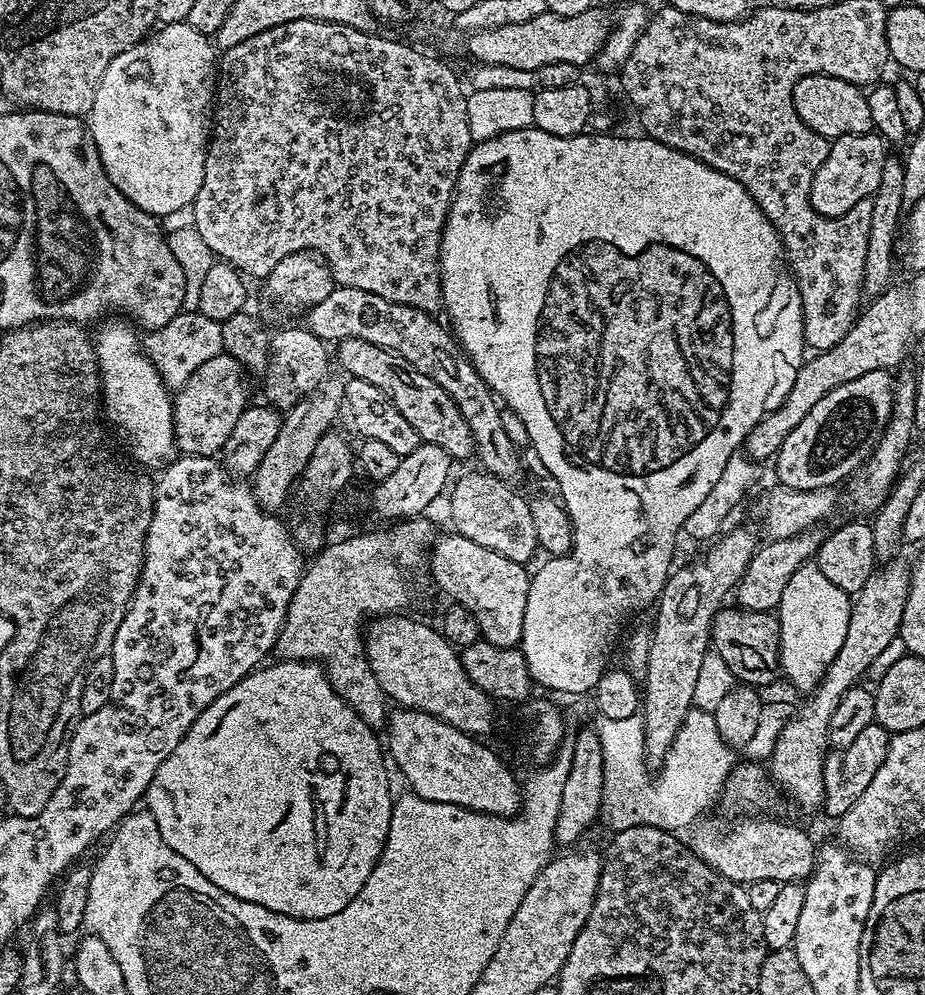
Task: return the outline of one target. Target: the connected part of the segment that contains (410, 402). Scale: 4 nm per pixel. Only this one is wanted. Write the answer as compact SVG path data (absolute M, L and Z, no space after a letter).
M349 338L335 345L334 360L335 363L336 360L340 363L342 371L349 372L347 375L351 379L378 386L378 390L382 390L382 394L386 394L386 398L392 401L398 414L402 414L402 418L406 418L406 422L414 426L423 443L442 446L442 450L446 450L446 454L456 462L473 455L470 426L466 426L466 418L462 418L458 406L454 406L454 398L450 398L450 394L446 394L446 390L442 390L438 382L433 382L426 378L426 374L414 370L414 366L410 366L406 358L387 352L385 348L379 348L365 340Z

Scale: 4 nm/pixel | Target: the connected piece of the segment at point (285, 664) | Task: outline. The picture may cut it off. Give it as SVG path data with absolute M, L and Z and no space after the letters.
M281 659L275 663L265 663L249 676L242 677L230 690L226 690L226 694L214 698L214 702L210 702L210 706L198 714L194 726L186 730L182 742L178 742L178 746L170 750L166 762L158 766L146 793L146 811L154 814L158 834L162 834L166 846L170 846L174 854L182 854L182 858L186 858L186 862L190 862L198 874L210 878L218 890L226 890L226 894L234 894L234 898L239 900L266 906L266 910L274 910L280 916L299 920L330 918L345 908L356 897L358 890L362 890L362 886L366 886L366 878L370 878L380 860L390 830L394 803L394 792L388 789L389 765L382 751L381 737L379 740L373 728L366 726L366 722L354 714L351 706L334 690L319 663Z

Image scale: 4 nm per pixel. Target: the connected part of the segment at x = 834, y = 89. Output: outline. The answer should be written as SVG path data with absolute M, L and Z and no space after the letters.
M803 76L792 90L792 102L798 118L814 134L822 134L829 142L839 136L853 136L873 131L870 102L865 89L846 82L840 76Z

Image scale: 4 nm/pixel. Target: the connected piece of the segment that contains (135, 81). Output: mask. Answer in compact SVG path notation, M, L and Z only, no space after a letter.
M166 24L157 27L155 31L144 37L139 44L130 50L118 54L110 66L106 66L106 74L102 74L102 82L98 82L98 94L94 94L94 106L90 113L90 131L94 138L94 146L98 146L98 154L102 158L102 166L114 186L138 210L146 210L146 214L163 218L181 206L192 205L196 201L198 190L202 190L202 174L206 174L206 154L210 139L210 117L214 112L214 93L216 90L216 77L218 75L218 52L213 41L194 30L187 24Z

